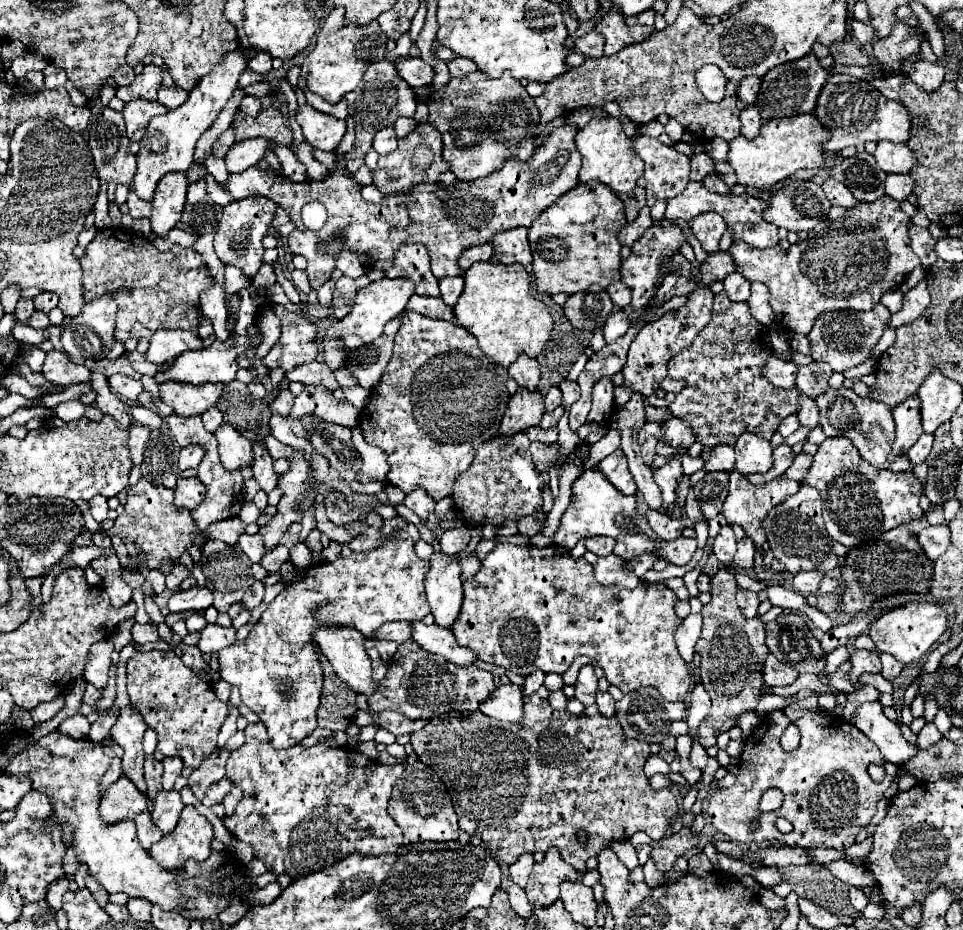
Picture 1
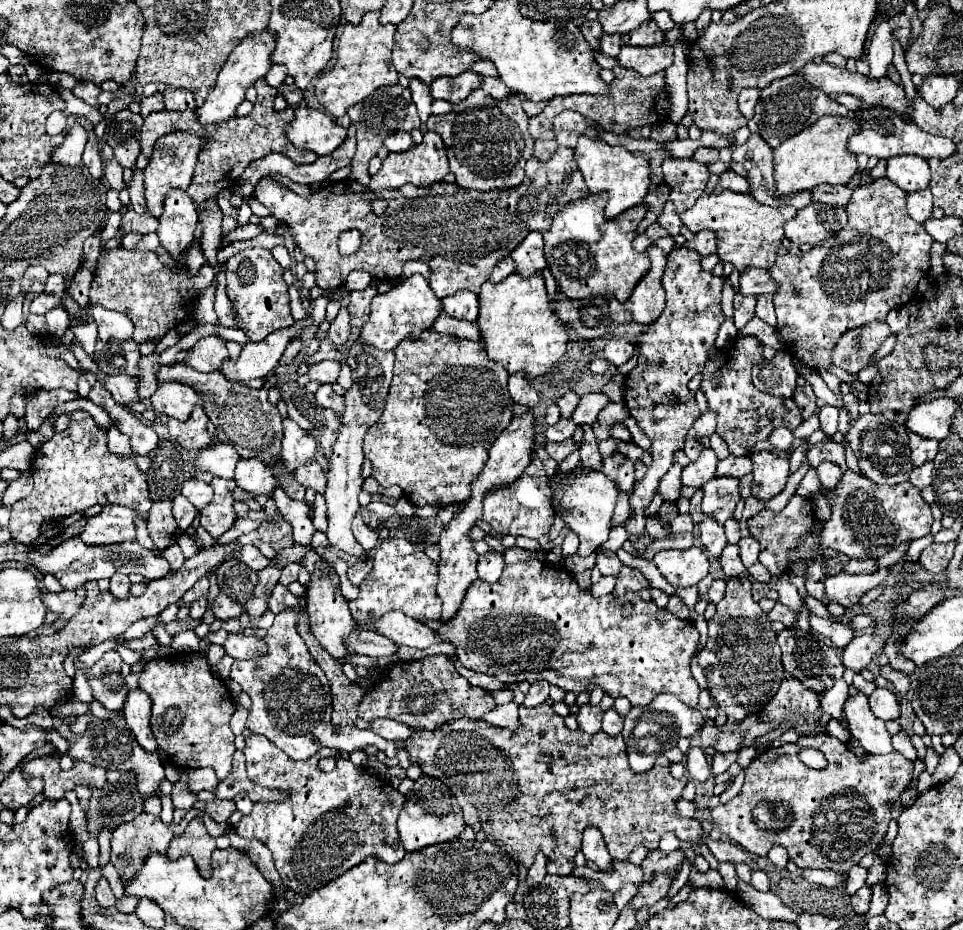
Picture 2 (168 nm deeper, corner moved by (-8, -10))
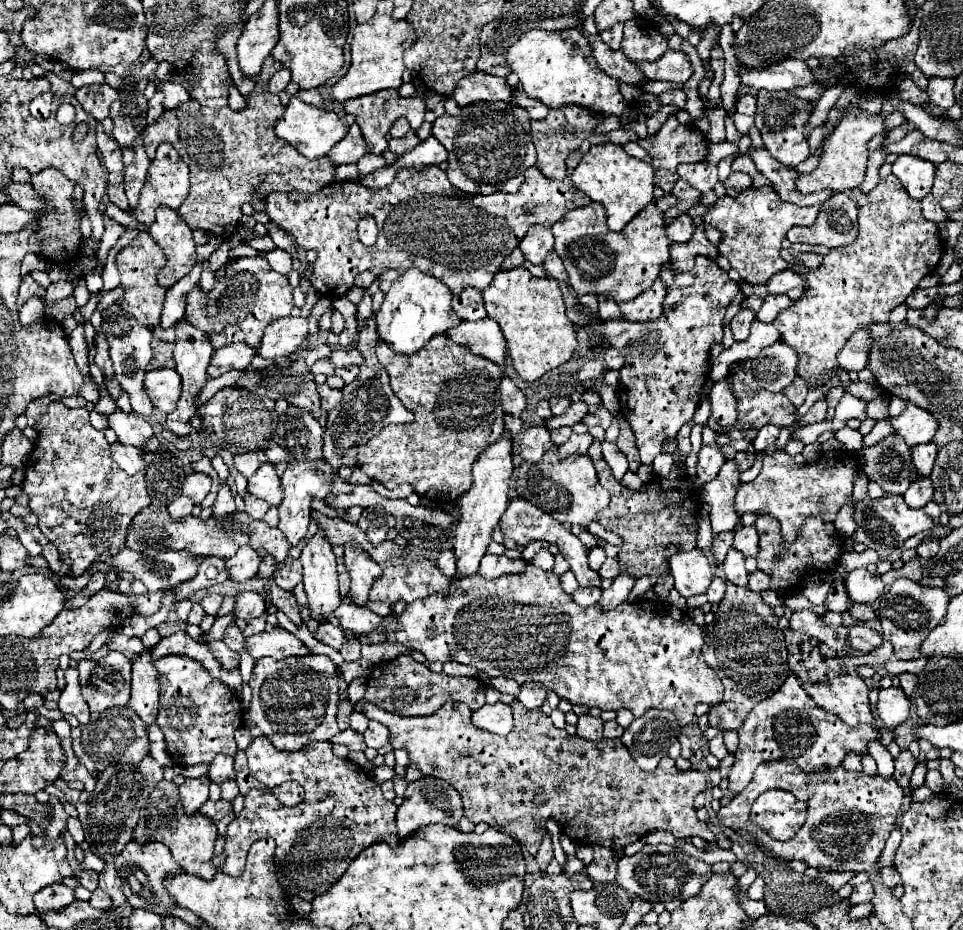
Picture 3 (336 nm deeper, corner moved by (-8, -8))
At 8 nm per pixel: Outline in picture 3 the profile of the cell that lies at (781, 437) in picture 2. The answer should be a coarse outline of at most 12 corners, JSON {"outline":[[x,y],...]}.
{"outline":[[764,425],[754,443],[756,453],[776,441],[780,427]]}

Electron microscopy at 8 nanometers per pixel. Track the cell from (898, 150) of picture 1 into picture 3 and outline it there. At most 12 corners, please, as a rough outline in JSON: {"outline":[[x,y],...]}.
{"outline":[[900,155],[892,173],[912,199],[930,193],[936,165]]}

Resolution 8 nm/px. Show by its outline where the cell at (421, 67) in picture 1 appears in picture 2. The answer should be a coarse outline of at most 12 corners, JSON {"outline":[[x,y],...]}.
{"outline":[[472,71],[432,81],[432,99],[454,105],[478,89],[482,77]]}

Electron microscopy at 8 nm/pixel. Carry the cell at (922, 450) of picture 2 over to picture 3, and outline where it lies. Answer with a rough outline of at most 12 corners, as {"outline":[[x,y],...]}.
{"outline":[[916,445],[912,461],[922,477],[930,477],[938,447]]}

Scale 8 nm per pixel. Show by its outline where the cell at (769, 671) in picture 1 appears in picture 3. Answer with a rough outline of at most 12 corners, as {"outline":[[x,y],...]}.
{"outline":[[794,675],[738,729],[732,793],[760,763],[838,769],[880,741],[816,707]]}

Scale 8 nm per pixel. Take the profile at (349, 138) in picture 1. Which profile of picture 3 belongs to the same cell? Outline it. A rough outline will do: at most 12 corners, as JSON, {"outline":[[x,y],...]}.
{"outline":[[354,123],[328,155],[336,165],[356,163],[370,147]]}

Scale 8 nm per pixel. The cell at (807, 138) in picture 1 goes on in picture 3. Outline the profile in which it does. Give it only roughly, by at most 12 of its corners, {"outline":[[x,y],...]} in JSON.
{"outline":[[846,113],[800,193],[862,185],[868,141],[888,133],[880,115]]}

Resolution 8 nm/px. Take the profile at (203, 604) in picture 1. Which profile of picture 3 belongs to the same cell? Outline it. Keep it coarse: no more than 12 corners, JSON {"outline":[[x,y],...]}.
{"outline":[[240,593],[234,615],[250,621],[268,611],[260,593]]}

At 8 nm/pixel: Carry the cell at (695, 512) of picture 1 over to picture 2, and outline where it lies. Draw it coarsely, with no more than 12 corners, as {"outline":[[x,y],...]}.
{"outline":[[712,517],[698,525],[700,541],[718,557],[726,545],[724,527]]}

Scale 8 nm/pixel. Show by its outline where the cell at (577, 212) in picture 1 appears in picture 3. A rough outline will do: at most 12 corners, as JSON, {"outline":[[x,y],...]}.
{"outline":[[650,201],[620,233],[590,203],[552,227],[576,293],[632,301],[670,263]]}

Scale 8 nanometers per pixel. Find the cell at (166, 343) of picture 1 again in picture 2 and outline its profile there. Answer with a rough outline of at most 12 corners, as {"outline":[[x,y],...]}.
{"outline":[[216,335],[198,339],[182,363],[218,371],[228,349]]}

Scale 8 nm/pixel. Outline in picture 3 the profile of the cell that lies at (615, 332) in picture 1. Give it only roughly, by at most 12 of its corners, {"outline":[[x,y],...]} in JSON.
{"outline":[[606,349],[606,369],[620,369],[624,357],[618,349]]}

